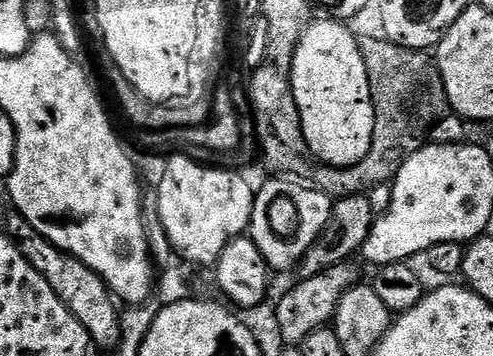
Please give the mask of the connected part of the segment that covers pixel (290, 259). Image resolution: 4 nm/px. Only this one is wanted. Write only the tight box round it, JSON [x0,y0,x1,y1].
[250,177,334,272]

